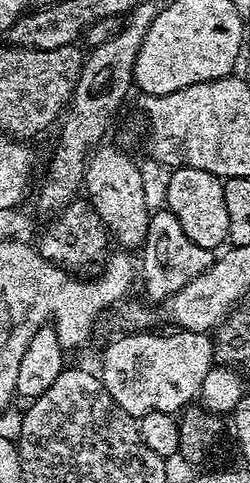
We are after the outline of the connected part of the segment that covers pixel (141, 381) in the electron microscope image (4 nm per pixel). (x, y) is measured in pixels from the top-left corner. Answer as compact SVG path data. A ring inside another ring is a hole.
M133 330L130 336L121 336L113 340L105 348L101 356L101 368L99 375L105 384L105 389L119 402L127 414L135 417L143 417L148 412L171 412L180 413L186 406L192 405L198 399L203 378L215 366L213 346L215 343L212 335L204 332L187 332L184 330L173 330L170 336L152 336L149 330Z

